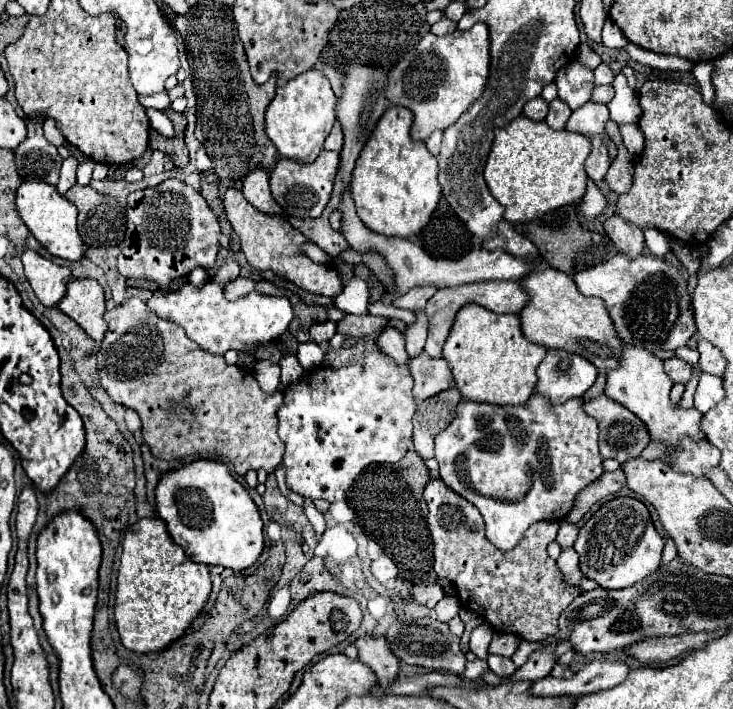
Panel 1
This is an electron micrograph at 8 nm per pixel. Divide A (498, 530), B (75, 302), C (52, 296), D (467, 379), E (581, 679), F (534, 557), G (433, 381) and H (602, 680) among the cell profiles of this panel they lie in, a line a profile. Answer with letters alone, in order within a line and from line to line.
A
B
C
D
E H
F
G

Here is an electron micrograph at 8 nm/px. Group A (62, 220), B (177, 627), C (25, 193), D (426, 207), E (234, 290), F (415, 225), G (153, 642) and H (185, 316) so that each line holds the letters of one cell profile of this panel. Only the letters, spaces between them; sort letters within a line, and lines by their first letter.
A C
B G
D F
E
H

